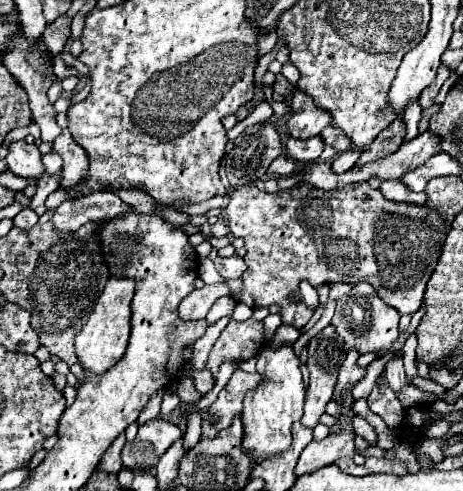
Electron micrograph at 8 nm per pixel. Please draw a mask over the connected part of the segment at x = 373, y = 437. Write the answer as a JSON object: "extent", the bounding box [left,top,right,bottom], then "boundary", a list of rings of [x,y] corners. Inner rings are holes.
{"extent":[353,416,377,446],"boundary":[[[359,416],[353,417],[353,429],[356,435],[366,439],[371,446],[377,444],[377,434],[369,423]]]}

